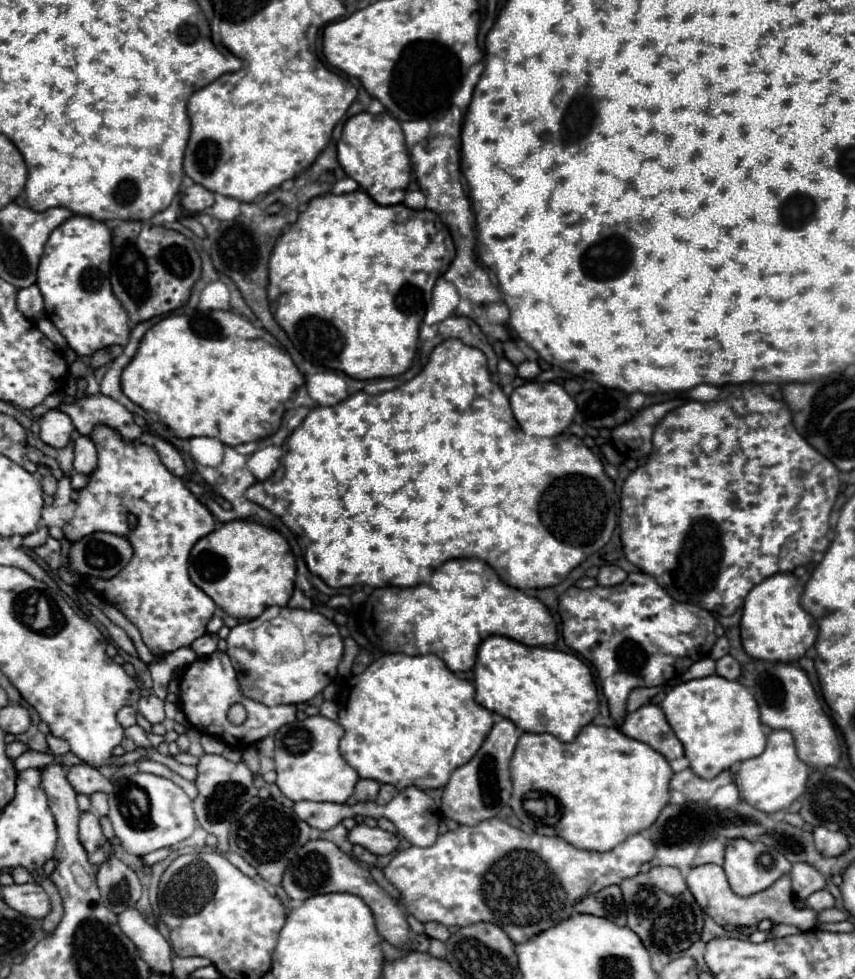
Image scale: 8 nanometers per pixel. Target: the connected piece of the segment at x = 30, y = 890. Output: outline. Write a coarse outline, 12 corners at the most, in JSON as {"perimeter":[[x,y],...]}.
{"perimeter":[[39,883],[3,887],[11,909],[33,919],[51,911]]}

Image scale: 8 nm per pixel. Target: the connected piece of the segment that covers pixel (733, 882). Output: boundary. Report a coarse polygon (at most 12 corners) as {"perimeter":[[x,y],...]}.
{"perimeter":[[727,841],[729,885],[751,897],[791,873],[773,847]]}

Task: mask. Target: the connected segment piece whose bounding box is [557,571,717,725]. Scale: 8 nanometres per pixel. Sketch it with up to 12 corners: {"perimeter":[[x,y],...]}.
{"perimeter":[[651,575],[569,587],[565,645],[597,669],[611,717],[717,641],[707,609]]}

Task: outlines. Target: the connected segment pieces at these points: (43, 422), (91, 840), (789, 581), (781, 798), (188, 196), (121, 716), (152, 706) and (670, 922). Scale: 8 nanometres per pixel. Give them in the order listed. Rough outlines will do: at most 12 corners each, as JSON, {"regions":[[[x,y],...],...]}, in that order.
{"regions":[[[59,409],[41,419],[41,439],[65,447],[73,433],[71,417]],[[81,813],[79,839],[87,853],[103,843],[99,817]],[[793,573],[755,585],[743,605],[747,655],[795,663],[819,627]],[[793,735],[767,749],[735,773],[739,797],[765,813],[803,795],[809,767]],[[191,185],[181,195],[189,213],[201,213],[215,203],[203,185]],[[123,707],[117,713],[121,727],[135,725],[135,709]],[[155,695],[141,697],[137,711],[149,723],[165,719],[163,701]],[[675,867],[621,883],[651,955],[699,941],[703,911]]]}

